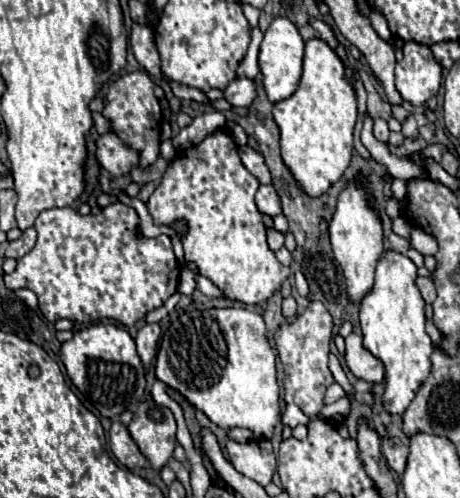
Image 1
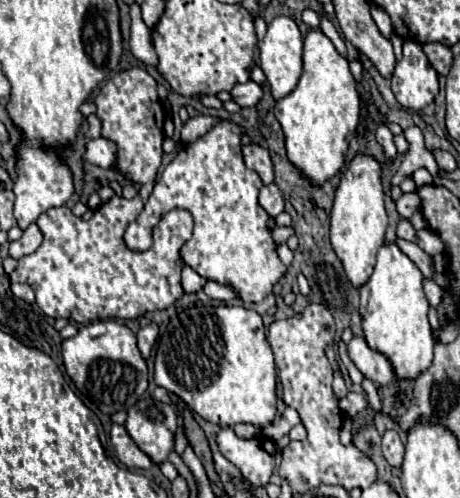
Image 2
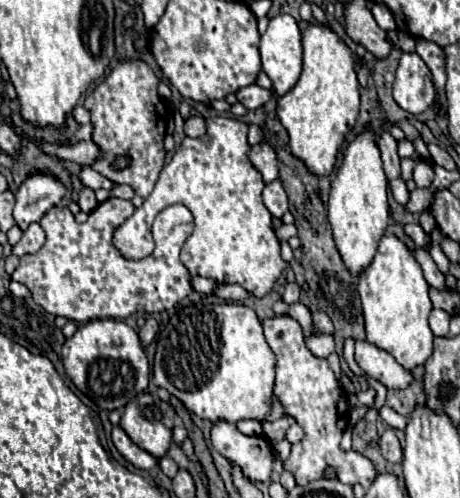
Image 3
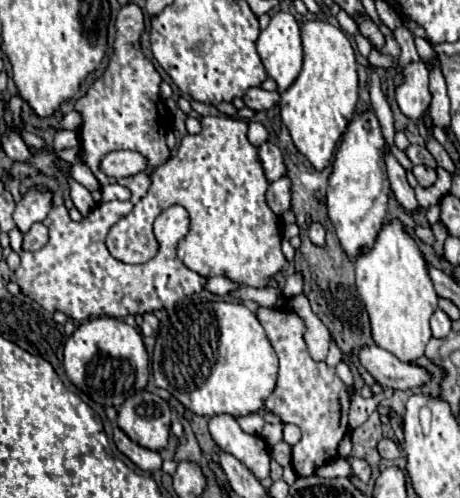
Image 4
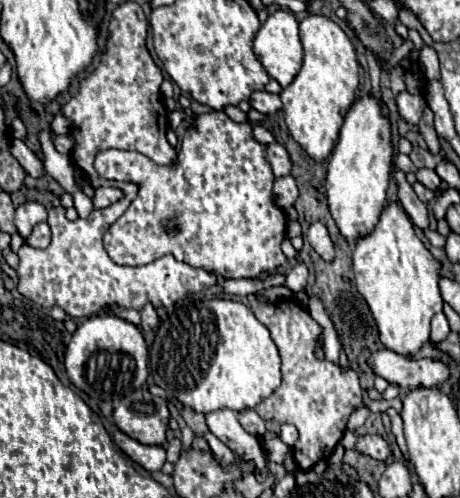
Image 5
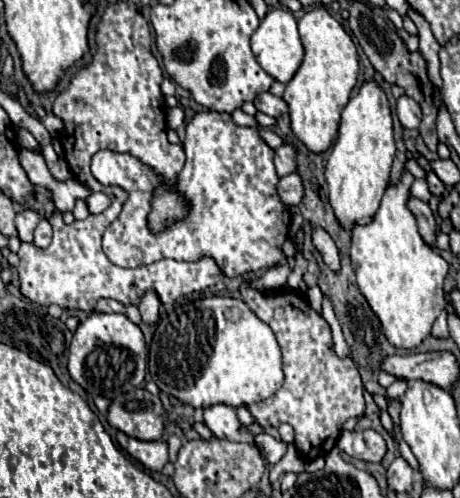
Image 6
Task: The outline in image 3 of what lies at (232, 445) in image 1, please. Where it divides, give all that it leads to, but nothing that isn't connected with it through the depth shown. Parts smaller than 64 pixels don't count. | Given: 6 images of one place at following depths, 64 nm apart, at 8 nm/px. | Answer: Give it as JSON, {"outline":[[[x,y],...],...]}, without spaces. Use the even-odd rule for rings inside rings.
{"outline":[[[220,420],[212,426],[212,444],[224,458],[236,462],[250,480],[270,480],[274,454],[270,442],[262,436],[246,436],[236,424]]]}

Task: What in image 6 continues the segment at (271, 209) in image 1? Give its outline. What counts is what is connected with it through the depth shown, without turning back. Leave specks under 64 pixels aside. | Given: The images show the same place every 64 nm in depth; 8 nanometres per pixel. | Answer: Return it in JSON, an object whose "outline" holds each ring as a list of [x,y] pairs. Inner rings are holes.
{"outline":[[[294,172],[294,174],[288,174],[288,176],[280,178],[280,182],[278,182],[278,194],[280,194],[280,198],[282,198],[282,202],[286,206],[300,204],[302,196],[304,196],[304,184],[300,180],[300,174]]]}

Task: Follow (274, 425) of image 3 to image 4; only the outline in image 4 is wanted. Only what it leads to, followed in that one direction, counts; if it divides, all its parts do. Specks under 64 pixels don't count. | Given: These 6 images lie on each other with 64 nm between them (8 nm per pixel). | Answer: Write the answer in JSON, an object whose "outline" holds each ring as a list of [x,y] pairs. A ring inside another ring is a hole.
{"outline":[[[266,424],[262,430],[262,438],[272,446],[282,440],[282,426],[284,424]]]}

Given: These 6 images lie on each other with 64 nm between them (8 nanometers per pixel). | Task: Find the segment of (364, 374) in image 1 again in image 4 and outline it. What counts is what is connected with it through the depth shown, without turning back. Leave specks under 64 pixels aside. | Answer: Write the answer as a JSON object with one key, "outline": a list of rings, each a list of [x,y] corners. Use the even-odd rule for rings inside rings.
{"outline":[[[364,346],[360,350],[360,364],[384,386],[394,390],[408,390],[424,386],[430,380],[426,368],[418,364],[400,362],[392,352],[378,346]]]}

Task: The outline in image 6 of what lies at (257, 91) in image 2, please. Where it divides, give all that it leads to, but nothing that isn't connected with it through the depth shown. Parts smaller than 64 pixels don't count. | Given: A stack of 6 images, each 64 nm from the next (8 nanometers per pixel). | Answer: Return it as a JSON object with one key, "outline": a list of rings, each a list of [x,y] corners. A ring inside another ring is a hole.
{"outline":[[[270,92],[260,94],[254,100],[254,106],[256,106],[258,112],[264,112],[264,114],[268,114],[272,118],[280,118],[280,116],[284,116],[288,112],[288,104],[282,98],[278,98],[278,96],[270,94]]]}

